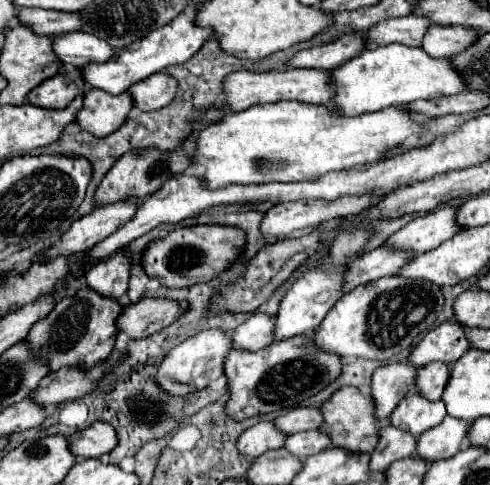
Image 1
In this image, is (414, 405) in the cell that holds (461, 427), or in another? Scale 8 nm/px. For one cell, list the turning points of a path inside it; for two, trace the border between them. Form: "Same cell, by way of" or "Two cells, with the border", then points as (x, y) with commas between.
Two cells, with the border (416, 437), (421, 436), (430, 428), (438, 426), (447, 415)

